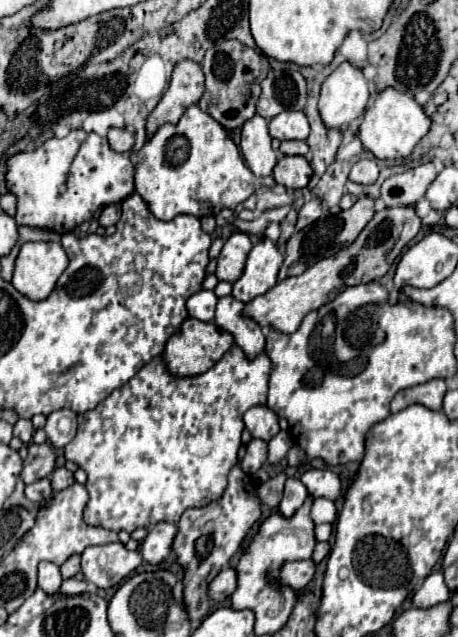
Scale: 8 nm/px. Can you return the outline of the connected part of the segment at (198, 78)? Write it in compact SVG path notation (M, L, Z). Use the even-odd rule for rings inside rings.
M189 60L179 62L173 68L173 76L171 76L171 84L169 84L167 92L163 94L163 98L159 100L155 110L147 116L147 124L145 124L147 140L151 140L153 134L163 124L175 126L179 122L179 118L183 116L183 112L191 104L197 104L201 100L203 92L205 92L205 84L203 84L201 66L197 62L189 62Z

